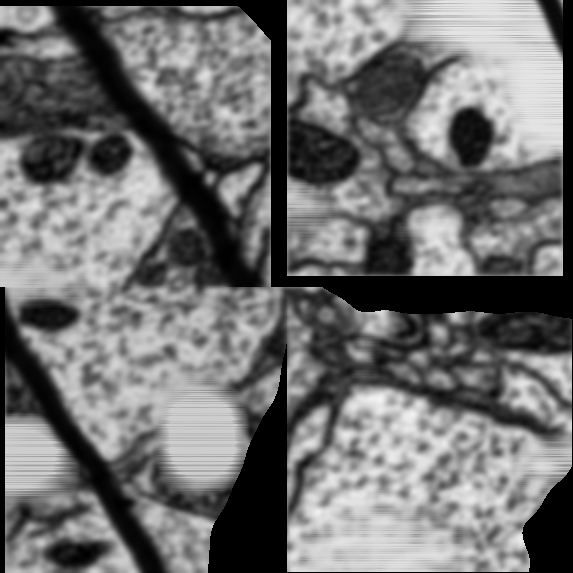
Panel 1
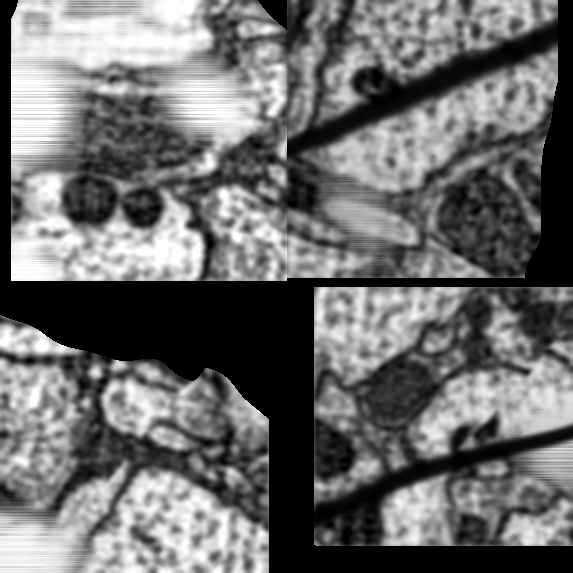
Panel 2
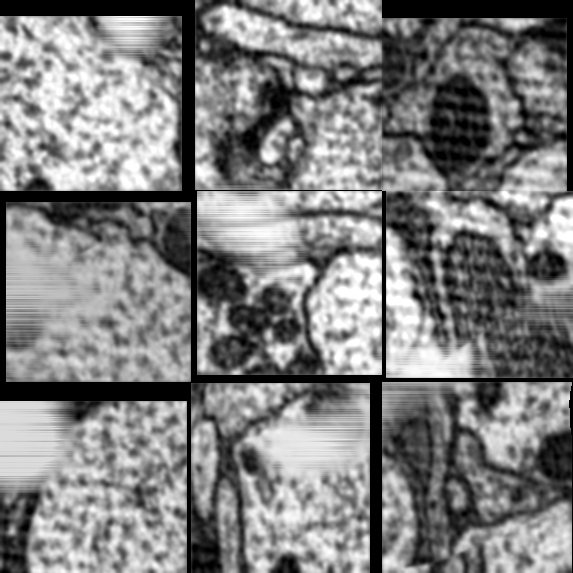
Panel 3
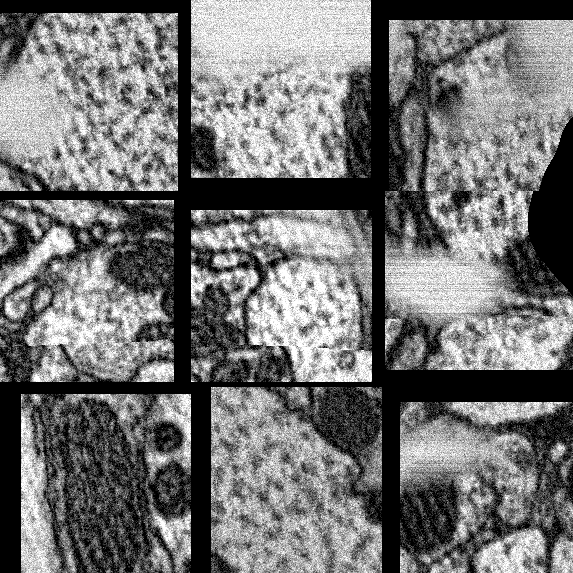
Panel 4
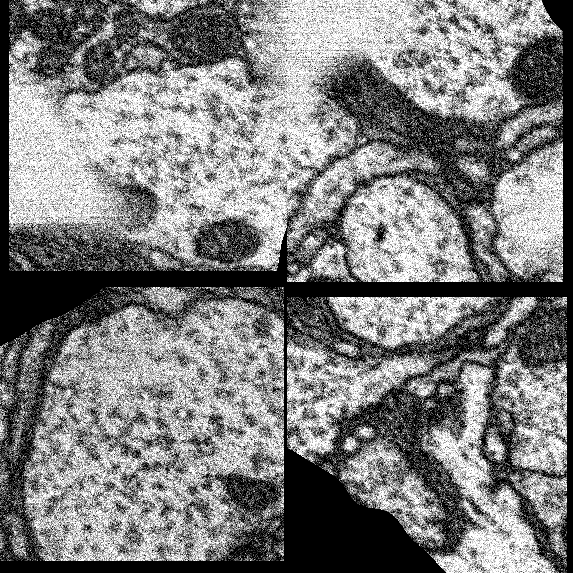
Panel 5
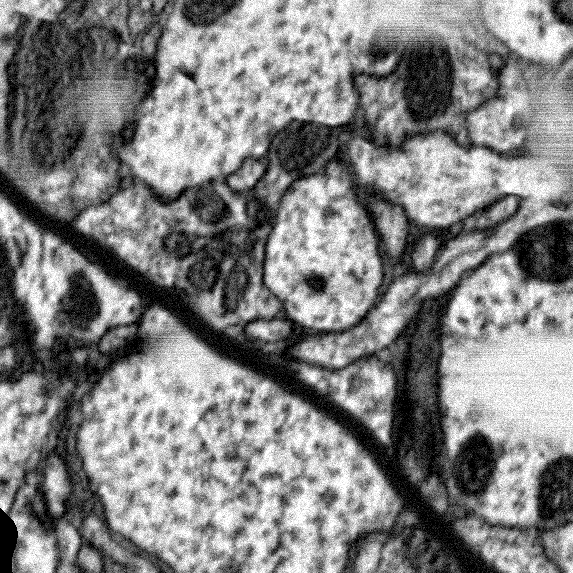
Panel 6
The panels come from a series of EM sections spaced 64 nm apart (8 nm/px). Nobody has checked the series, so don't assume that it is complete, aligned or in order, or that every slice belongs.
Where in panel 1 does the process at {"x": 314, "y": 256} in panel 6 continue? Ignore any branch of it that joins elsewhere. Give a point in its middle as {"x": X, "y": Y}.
{"x": 496, "y": 109}

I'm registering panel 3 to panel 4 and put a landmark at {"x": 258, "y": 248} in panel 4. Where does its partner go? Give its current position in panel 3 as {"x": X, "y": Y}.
{"x": 310, "y": 244}

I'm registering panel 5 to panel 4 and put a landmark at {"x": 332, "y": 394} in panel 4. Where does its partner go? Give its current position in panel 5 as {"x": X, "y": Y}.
{"x": 175, "y": 29}

